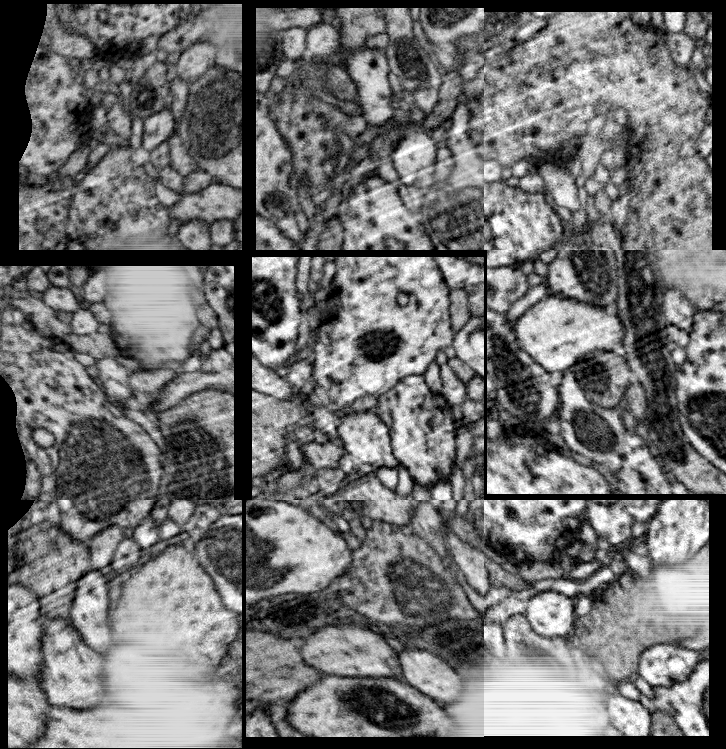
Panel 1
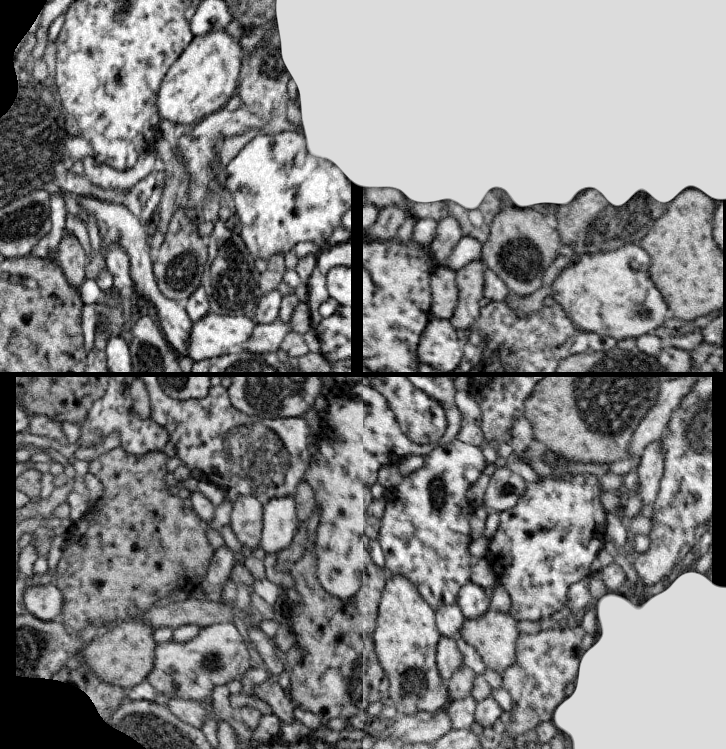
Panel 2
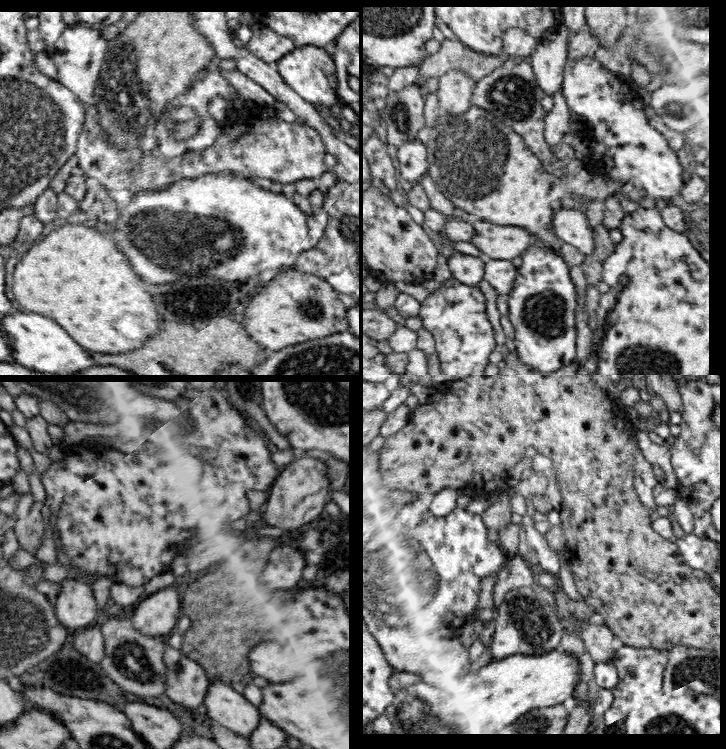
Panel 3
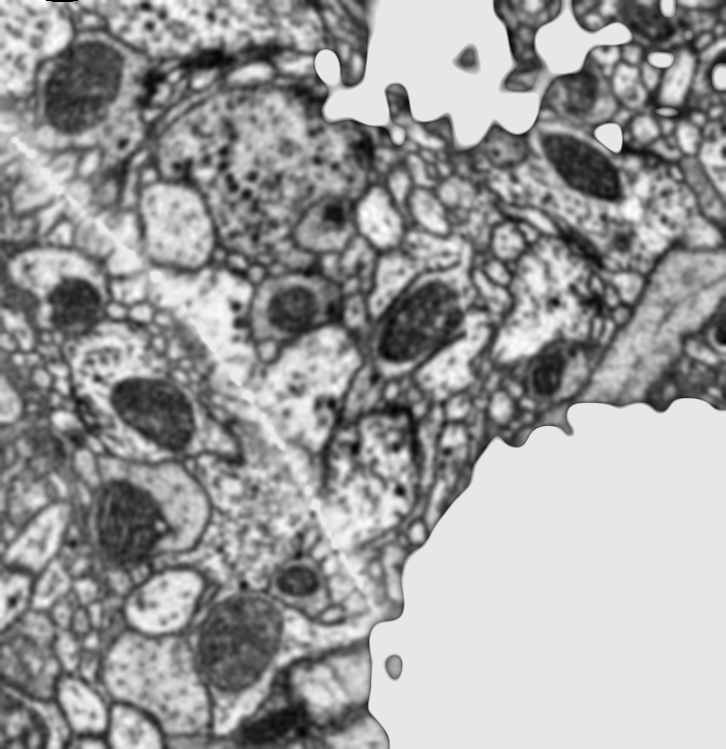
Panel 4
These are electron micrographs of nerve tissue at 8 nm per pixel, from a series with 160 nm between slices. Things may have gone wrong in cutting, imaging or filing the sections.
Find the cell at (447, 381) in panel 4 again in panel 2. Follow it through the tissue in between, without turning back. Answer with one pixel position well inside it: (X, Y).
(212, 335)

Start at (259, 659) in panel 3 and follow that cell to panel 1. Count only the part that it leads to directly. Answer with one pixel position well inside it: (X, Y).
(664, 665)

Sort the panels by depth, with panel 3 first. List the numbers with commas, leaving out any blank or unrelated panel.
3, 1, 2, 4

